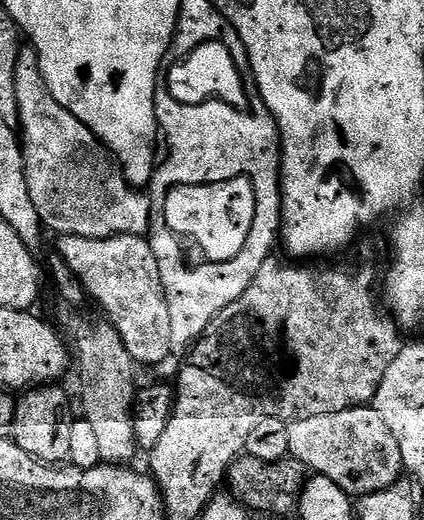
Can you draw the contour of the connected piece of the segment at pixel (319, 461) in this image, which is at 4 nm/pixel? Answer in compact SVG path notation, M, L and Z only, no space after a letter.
M372 406L290 421L287 454L304 464L308 473L329 478L352 498L389 490L405 472L396 437Z

